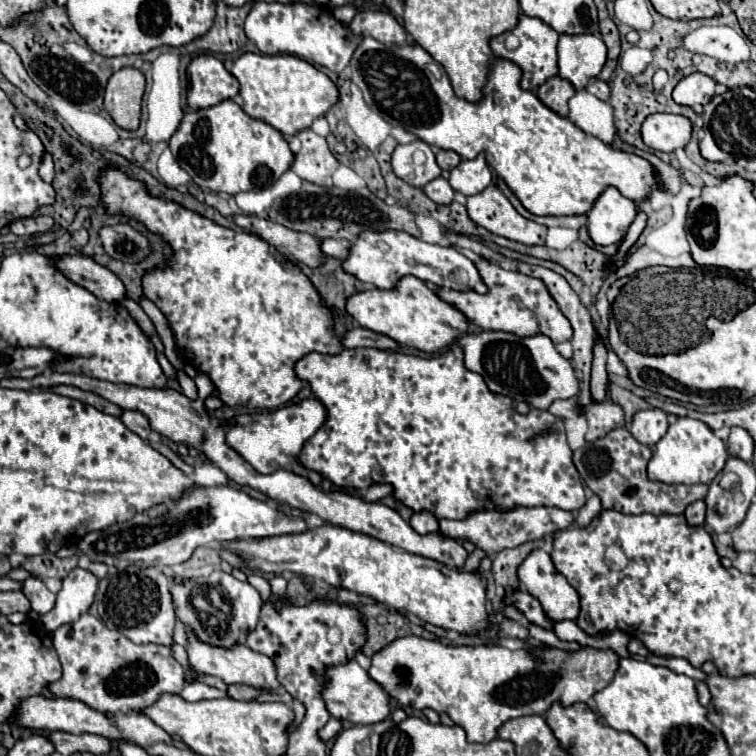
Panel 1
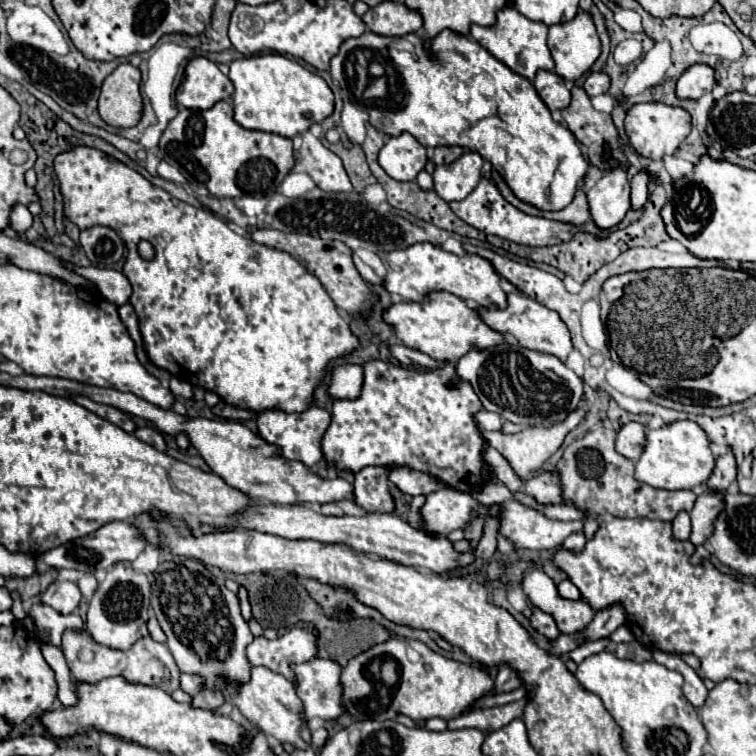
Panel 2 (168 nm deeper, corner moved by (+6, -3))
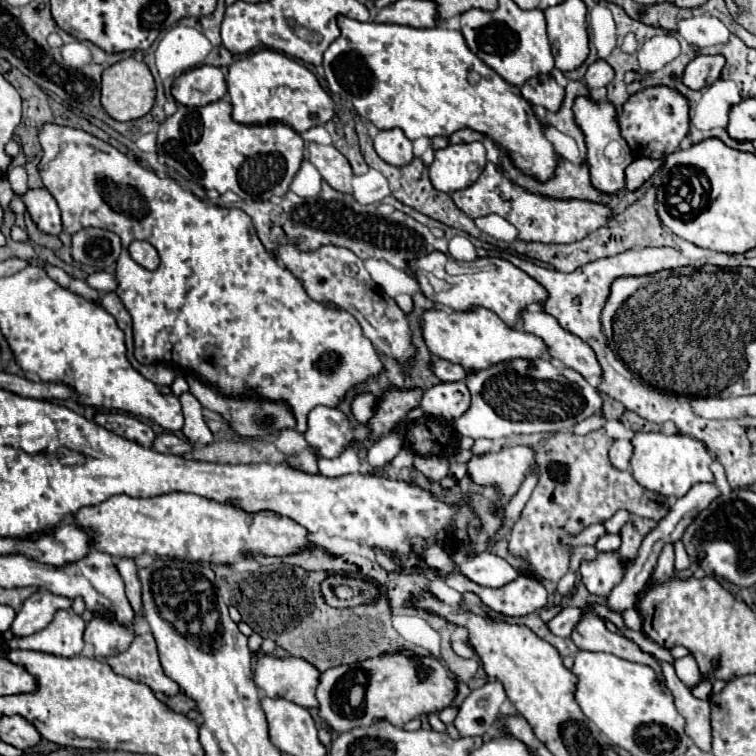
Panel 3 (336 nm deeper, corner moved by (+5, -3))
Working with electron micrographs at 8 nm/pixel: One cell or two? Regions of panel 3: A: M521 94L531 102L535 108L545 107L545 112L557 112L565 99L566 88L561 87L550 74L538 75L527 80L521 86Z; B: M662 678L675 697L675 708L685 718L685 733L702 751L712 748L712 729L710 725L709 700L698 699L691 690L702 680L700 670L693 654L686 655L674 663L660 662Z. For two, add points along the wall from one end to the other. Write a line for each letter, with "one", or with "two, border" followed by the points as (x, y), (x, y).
A: one
B: two, border (673, 664), (672, 667), (676, 676), (690, 690)

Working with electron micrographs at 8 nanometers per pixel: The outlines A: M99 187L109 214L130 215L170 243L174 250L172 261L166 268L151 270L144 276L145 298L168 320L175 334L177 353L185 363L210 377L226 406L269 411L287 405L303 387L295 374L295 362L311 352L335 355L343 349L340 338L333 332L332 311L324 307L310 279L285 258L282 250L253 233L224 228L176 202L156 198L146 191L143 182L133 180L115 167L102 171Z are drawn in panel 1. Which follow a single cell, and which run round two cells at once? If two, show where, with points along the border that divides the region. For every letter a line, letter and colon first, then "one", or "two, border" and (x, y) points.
A: one

